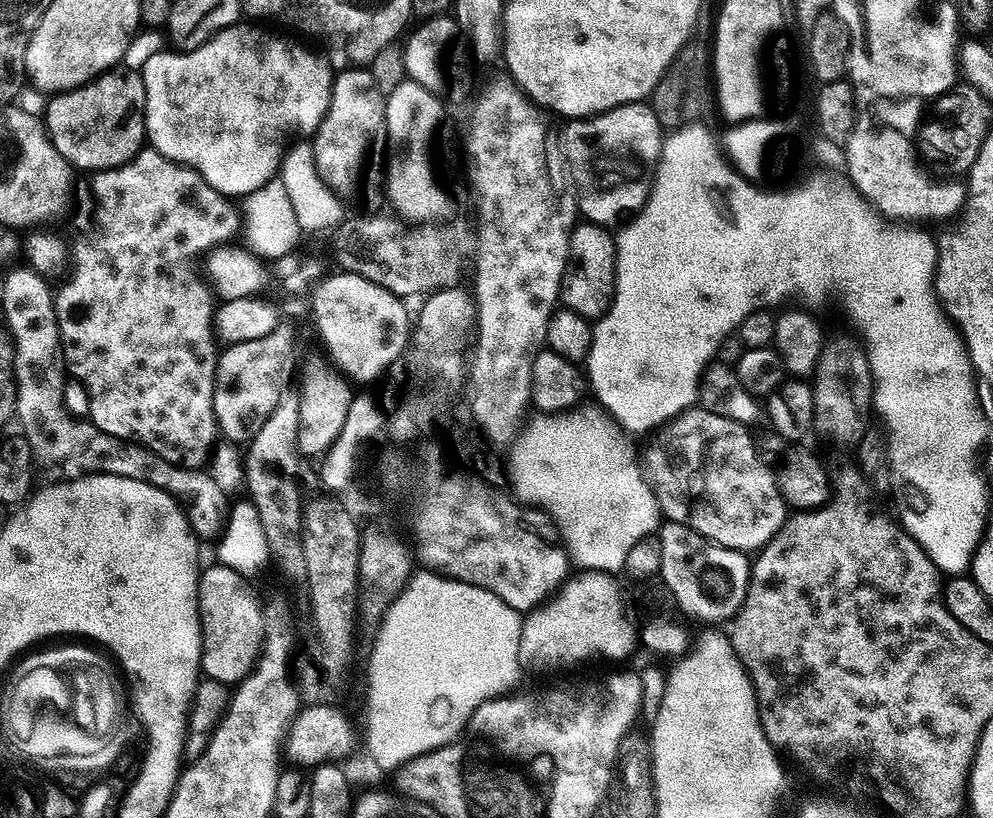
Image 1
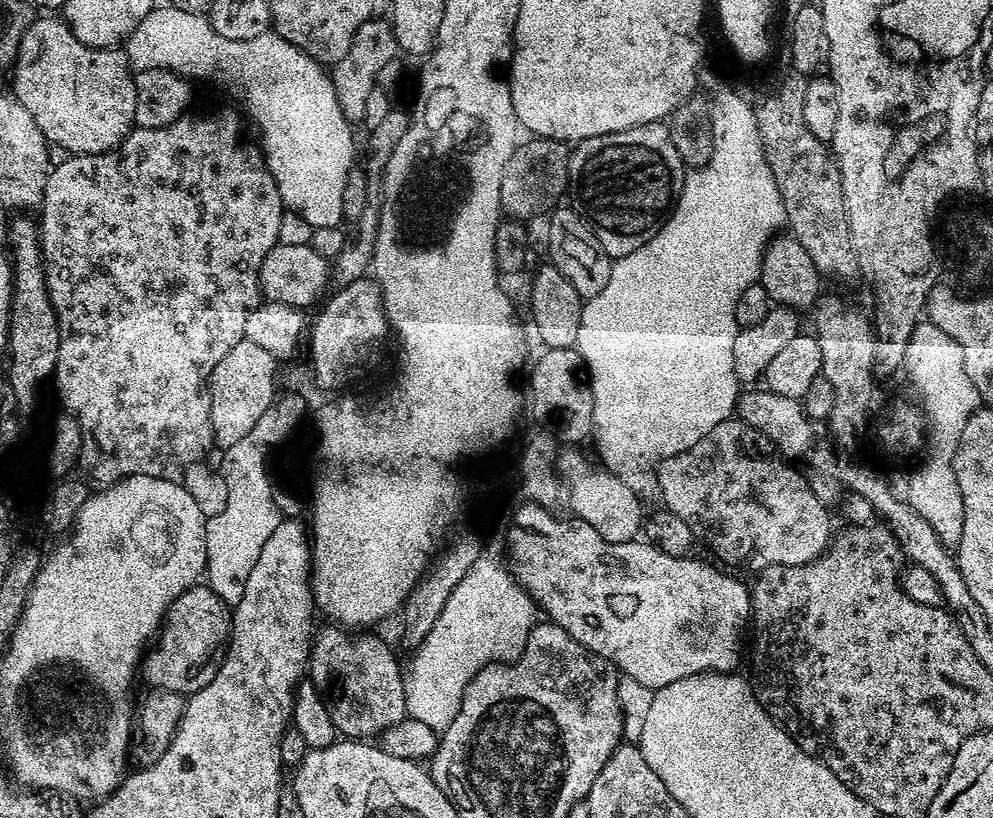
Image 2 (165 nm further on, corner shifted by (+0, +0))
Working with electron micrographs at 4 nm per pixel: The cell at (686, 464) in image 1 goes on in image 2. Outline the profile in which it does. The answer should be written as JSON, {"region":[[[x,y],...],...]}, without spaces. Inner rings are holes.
{"region":[[[729,418],[722,421],[720,425],[715,426],[714,430],[710,430],[697,445],[691,446],[684,453],[674,454],[673,457],[662,461],[659,466],[658,482],[660,484],[658,496],[664,499],[663,507],[674,513],[678,518],[682,518],[682,522],[686,522],[686,526],[690,526],[692,535],[697,541],[705,540],[726,563],[737,564],[740,568],[759,570],[770,566],[805,564],[811,560],[817,560],[828,549],[828,545],[834,539],[832,520],[828,517],[828,508],[823,504],[825,501],[822,499],[820,492],[810,485],[805,473],[799,467],[793,466],[777,452],[776,445],[770,442],[770,438],[766,438],[766,434],[754,430],[745,420],[739,418]]]}

